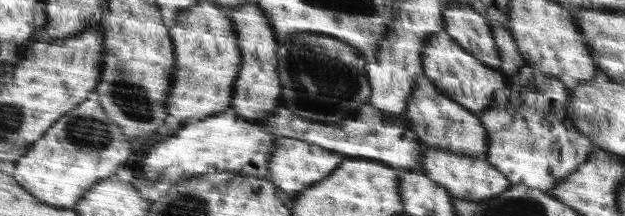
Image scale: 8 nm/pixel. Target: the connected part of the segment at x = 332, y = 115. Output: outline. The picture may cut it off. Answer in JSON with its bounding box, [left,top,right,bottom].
[278,33,370,123]

